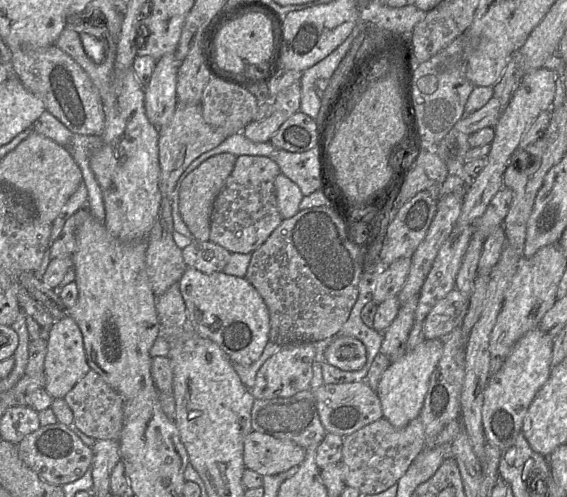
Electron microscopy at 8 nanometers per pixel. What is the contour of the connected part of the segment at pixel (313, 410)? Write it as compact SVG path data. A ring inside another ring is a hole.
M311 389L291 397L255 399L251 410L251 426L254 431L291 440L304 449L319 444L327 433L320 421L316 398Z

